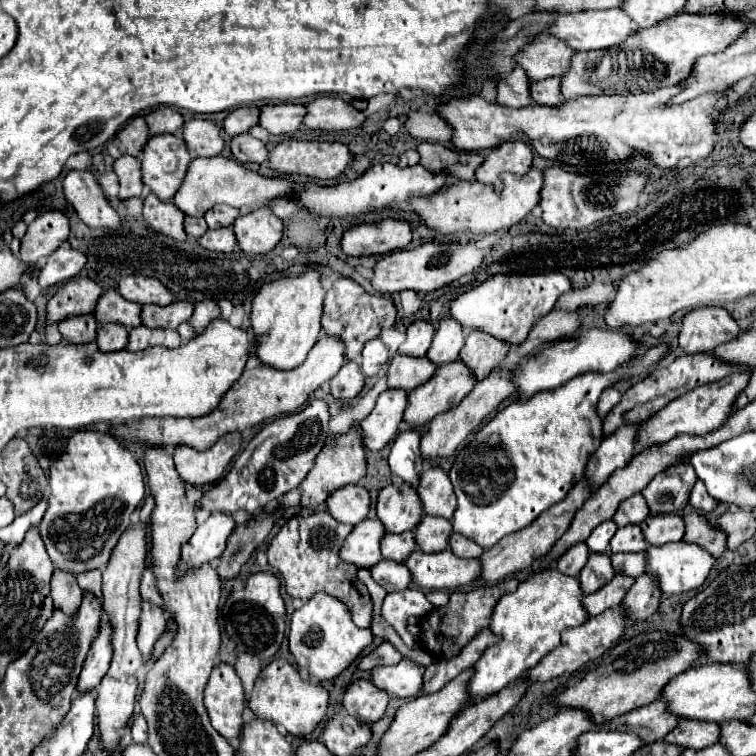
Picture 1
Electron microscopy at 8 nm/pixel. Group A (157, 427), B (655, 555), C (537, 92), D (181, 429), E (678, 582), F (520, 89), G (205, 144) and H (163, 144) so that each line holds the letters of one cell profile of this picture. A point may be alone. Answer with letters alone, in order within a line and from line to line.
A D
B E
C
F
G
H

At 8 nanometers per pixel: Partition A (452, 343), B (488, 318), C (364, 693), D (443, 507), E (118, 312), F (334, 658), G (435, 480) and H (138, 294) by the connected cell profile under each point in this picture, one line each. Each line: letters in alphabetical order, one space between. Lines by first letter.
A
B
C
D G
E
F
H

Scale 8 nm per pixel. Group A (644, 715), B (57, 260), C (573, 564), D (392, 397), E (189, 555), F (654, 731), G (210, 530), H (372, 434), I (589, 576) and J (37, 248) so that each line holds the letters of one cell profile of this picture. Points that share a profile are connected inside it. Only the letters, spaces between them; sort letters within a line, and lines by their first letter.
A F
B
C
D H
E G
I
J

